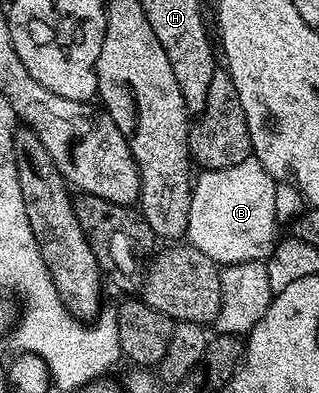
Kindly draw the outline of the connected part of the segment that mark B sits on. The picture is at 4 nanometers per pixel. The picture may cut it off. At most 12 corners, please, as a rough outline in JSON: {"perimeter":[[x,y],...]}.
{"perimeter":[[253,158],[199,171],[188,244],[219,266],[269,260],[274,177]]}

